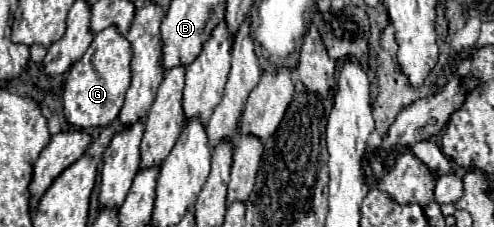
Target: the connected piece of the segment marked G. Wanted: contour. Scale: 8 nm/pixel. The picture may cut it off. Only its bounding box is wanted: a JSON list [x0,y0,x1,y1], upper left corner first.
[64,26,132,128]

